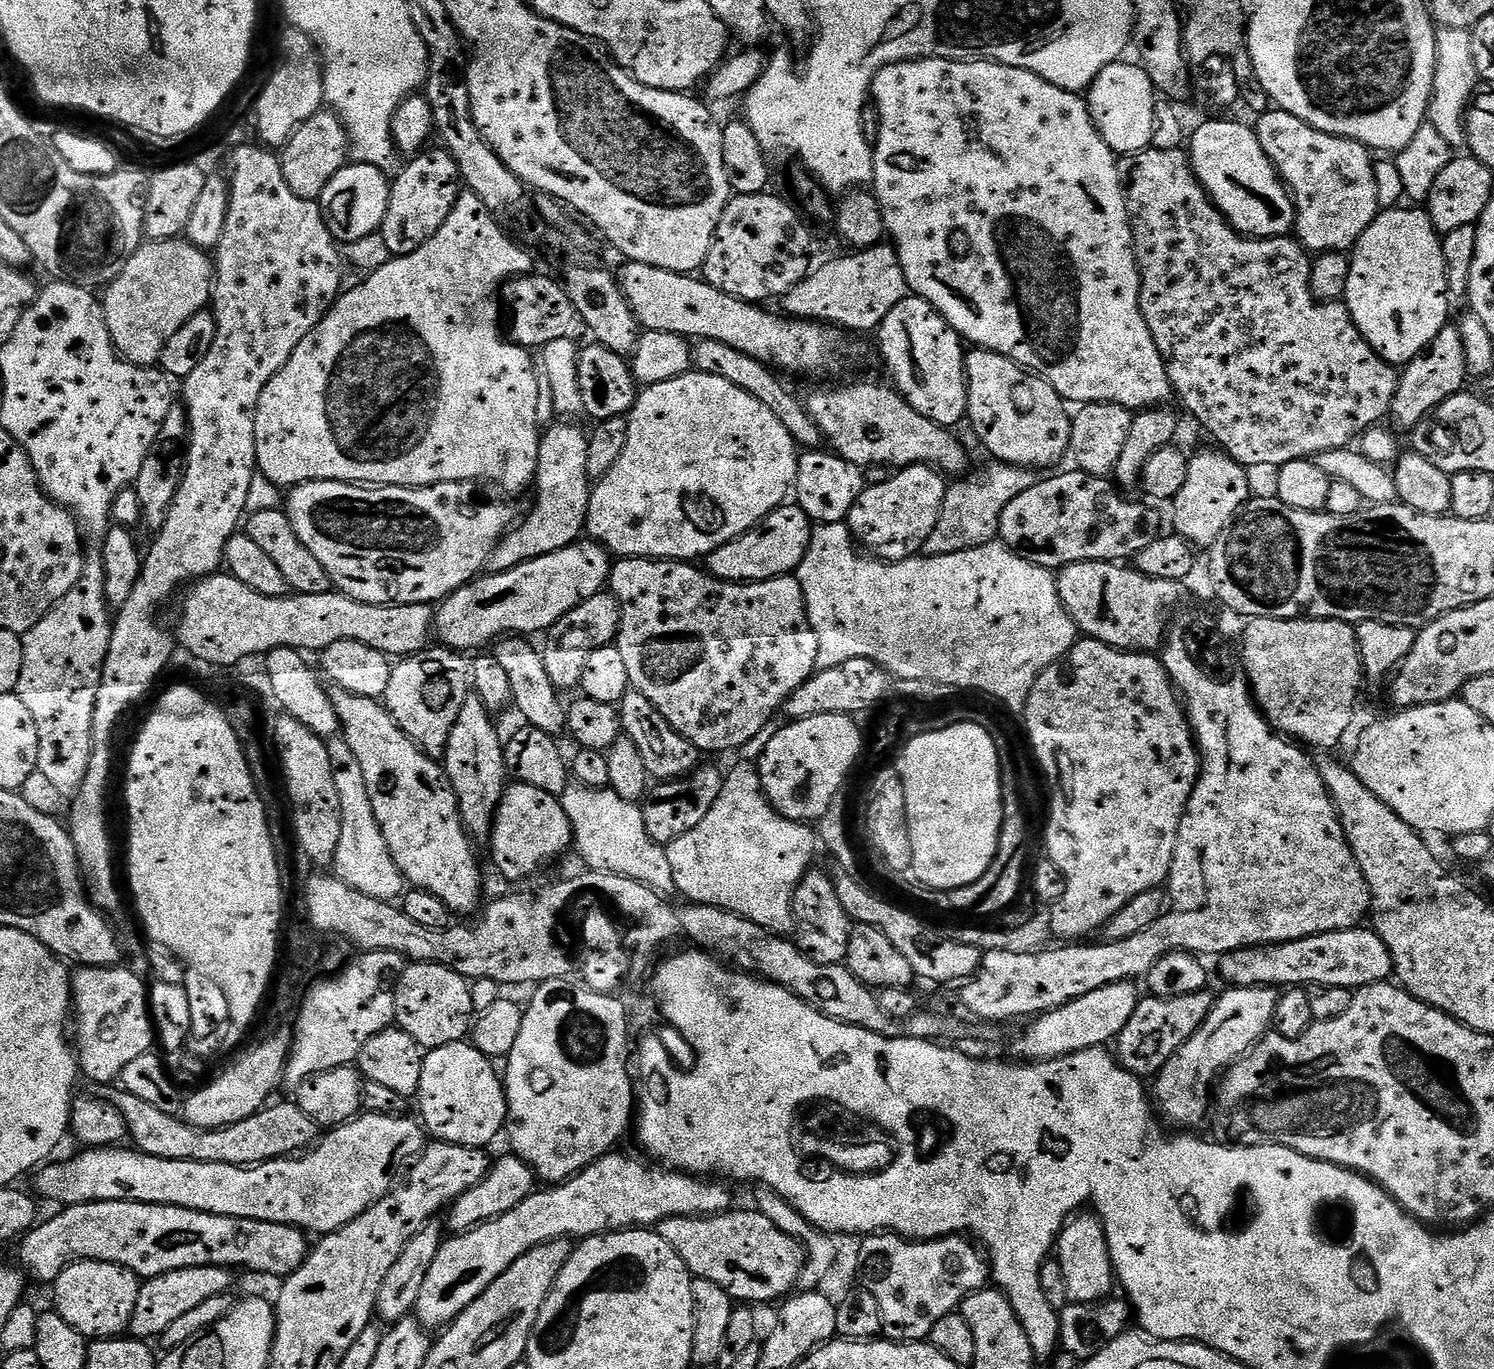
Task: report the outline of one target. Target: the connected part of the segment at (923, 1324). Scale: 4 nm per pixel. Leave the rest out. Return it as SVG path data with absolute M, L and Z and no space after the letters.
M882 1232L879 1234L868 1234L859 1241L860 1244L860 1280L859 1283L866 1290L870 1290L870 1294L874 1294L874 1298L878 1298L878 1310L882 1310L882 1322L884 1330L882 1333L883 1339L894 1340L897 1344L910 1344L913 1342L924 1342L931 1337L934 1325L941 1318L946 1318L946 1314L957 1311L960 1303L963 1302L966 1296L974 1294L978 1290L989 1287L990 1284L990 1265L986 1259L985 1253L969 1237L963 1234L954 1236L943 1236L940 1240L905 1240L904 1237L896 1235L895 1232Z

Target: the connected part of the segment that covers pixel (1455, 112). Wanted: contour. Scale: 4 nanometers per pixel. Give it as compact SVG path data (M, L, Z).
M1466 28L1436 29L1436 69L1432 97L1428 103L1427 123L1434 126L1453 150L1465 147L1464 118L1477 95L1478 77L1474 66L1474 46L1472 34Z

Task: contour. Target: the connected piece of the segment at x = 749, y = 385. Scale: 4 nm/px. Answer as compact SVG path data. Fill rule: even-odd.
M717 340L699 341L693 347L692 362L695 371L714 374L714 378L726 378L726 382L734 382L734 386L746 390L746 394L754 394L754 398L758 398L758 402L767 406L777 416L778 422L786 426L790 438L794 438L794 442L801 449L816 450L821 447L820 427L808 413L807 407L792 397L791 390L780 385L781 377L769 365L762 363L758 358L750 358L750 354L742 354L742 350L734 350L734 346L726 346L726 342Z

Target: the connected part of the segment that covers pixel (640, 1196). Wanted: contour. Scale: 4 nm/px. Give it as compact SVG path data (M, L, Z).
M613 1150L564 1183L545 1187L545 1192L533 1191L531 1196L518 1202L514 1210L487 1220L468 1232L449 1235L441 1243L434 1262L430 1262L430 1270L426 1270L426 1282L422 1282L422 1291L418 1294L415 1319L429 1330L451 1324L458 1314L462 1314L462 1310L466 1310L466 1306L470 1306L470 1302L477 1300L507 1268L514 1266L517 1258L534 1250L534 1246L539 1244L565 1238L598 1236L609 1230L623 1230L633 1226L656 1226L671 1216L716 1216L733 1207L731 1194L720 1185L723 1183L697 1178L663 1166L651 1167L647 1168L642 1161L635 1160L632 1156L623 1156L620 1150Z

